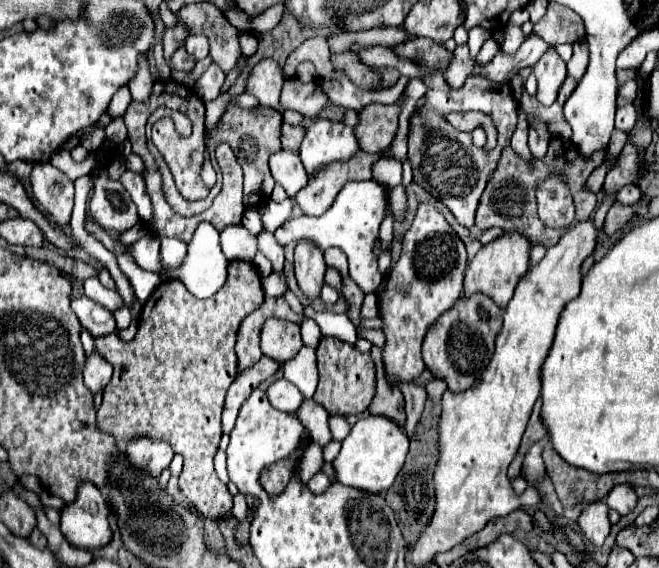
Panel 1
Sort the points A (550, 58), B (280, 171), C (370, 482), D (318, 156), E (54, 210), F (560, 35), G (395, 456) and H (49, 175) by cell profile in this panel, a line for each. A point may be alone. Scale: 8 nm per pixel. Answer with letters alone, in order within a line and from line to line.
A
B
C G
D
E H
F

